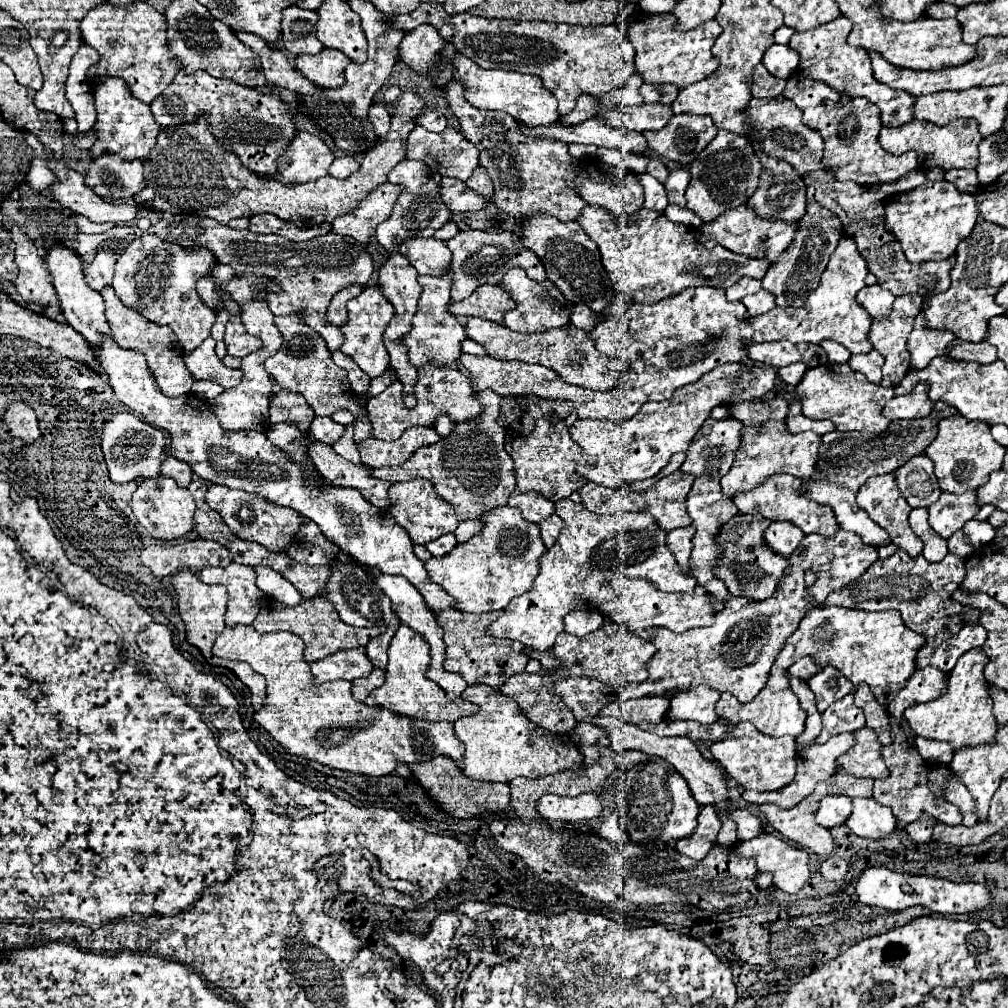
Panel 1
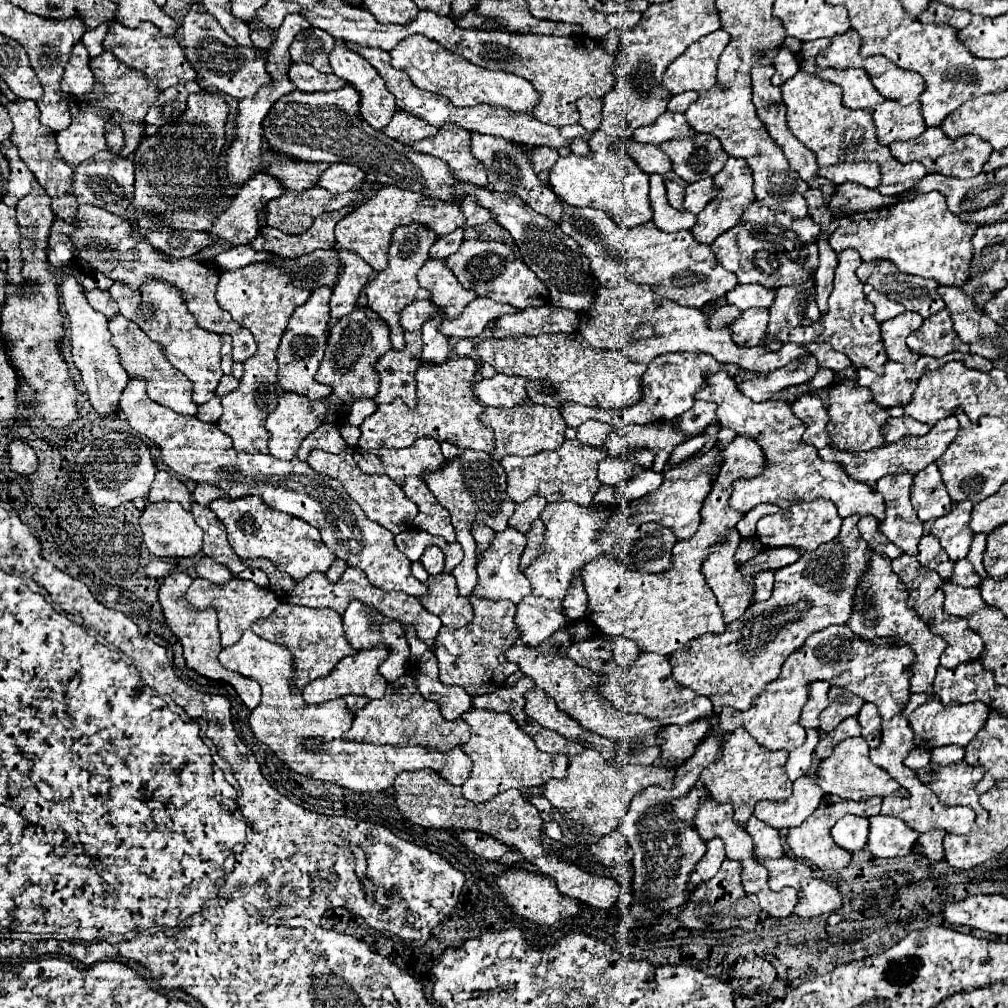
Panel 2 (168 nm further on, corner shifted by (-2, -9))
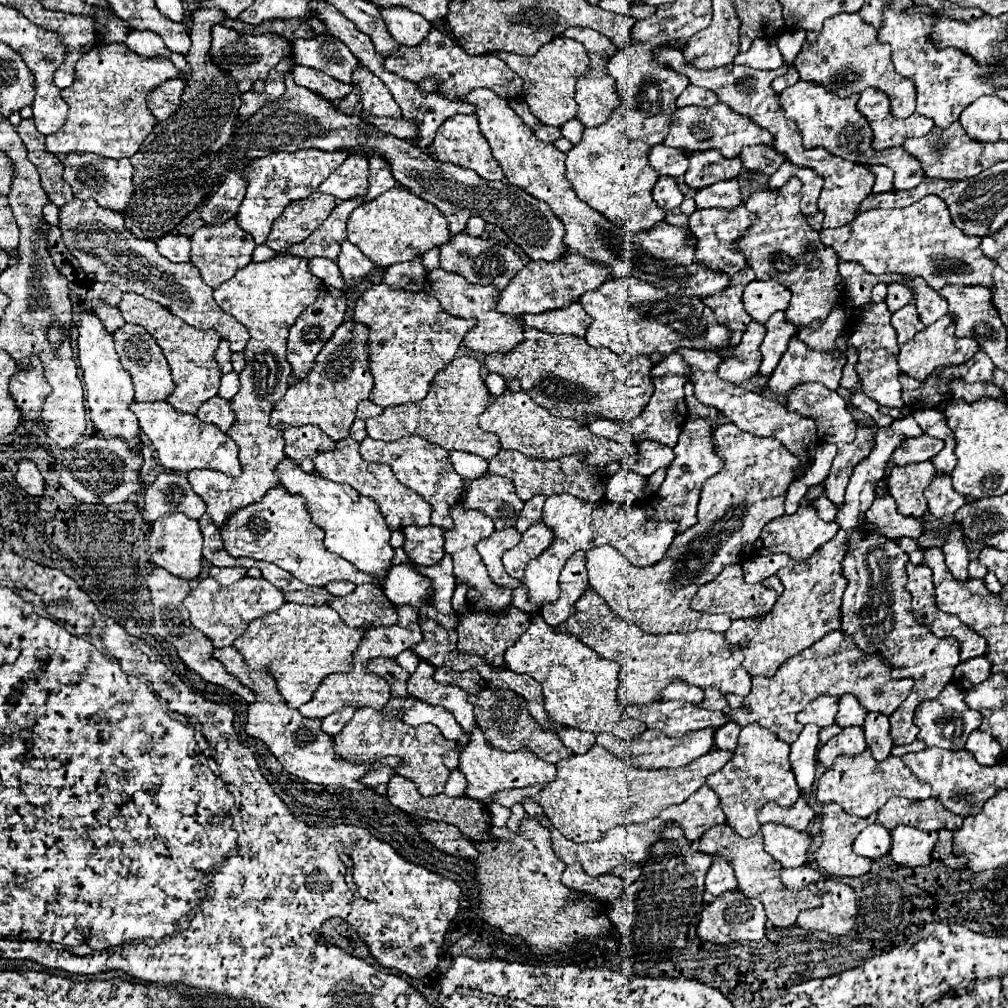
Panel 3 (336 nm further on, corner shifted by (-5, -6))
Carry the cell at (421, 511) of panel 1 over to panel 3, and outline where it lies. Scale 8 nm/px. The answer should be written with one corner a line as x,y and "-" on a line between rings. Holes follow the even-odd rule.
366,437
360,443
360,455
368,463
388,463
396,475
396,479
406,485
408,489
416,491
418,495
424,497
424,501
430,503
432,507
432,525
448,531
452,529
452,517
450,517
450,507
458,501
458,495
462,491
464,479
454,471
450,455
446,449
422,439
422,437
404,437
392,443
386,441
376,441

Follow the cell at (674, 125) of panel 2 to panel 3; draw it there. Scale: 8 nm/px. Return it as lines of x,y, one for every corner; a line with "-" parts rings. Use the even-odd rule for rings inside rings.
716,103
712,107
682,107
672,113
670,119
670,131
664,139
664,145
668,147
680,147
684,151
706,151
706,149
720,149
724,157
738,157
740,147
764,143
772,145
772,135
768,131
762,131
762,127
756,127
748,117
738,115
724,103

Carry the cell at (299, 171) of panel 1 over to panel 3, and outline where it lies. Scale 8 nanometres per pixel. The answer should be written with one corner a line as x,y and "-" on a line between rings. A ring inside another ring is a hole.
230,217
226,223
218,225
204,225
192,235
192,251
190,251
190,261
200,269
202,279
216,289
222,285
226,279
230,279
238,269
246,267
250,263
252,251
256,243
248,231
238,227
236,217

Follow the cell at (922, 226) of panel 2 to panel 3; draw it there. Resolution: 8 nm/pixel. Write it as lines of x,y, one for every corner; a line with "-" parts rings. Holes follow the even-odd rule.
926,195
920,201
912,203
904,209
870,209
860,213
854,221
836,227
836,229
822,229
820,239
824,245
830,245
836,255
844,261
858,261
868,273
882,275
882,273
902,273
908,277
922,277
932,289
942,289
942,285
982,285
988,287
992,283
992,271
996,263
988,259
980,251
980,237
970,237
960,231
950,217
946,203
936,195

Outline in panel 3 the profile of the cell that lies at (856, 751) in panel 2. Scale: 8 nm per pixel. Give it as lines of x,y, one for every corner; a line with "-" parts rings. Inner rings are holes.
866,747
860,755
838,755
834,765
826,769
826,773
818,781
818,801
828,803
834,801
844,807
850,815
868,817
872,811
878,811
890,797
906,797
906,799
928,799
930,787
926,783
920,783
912,773
908,773
908,767
898,757
886,757
884,761
876,761
872,757
872,751

